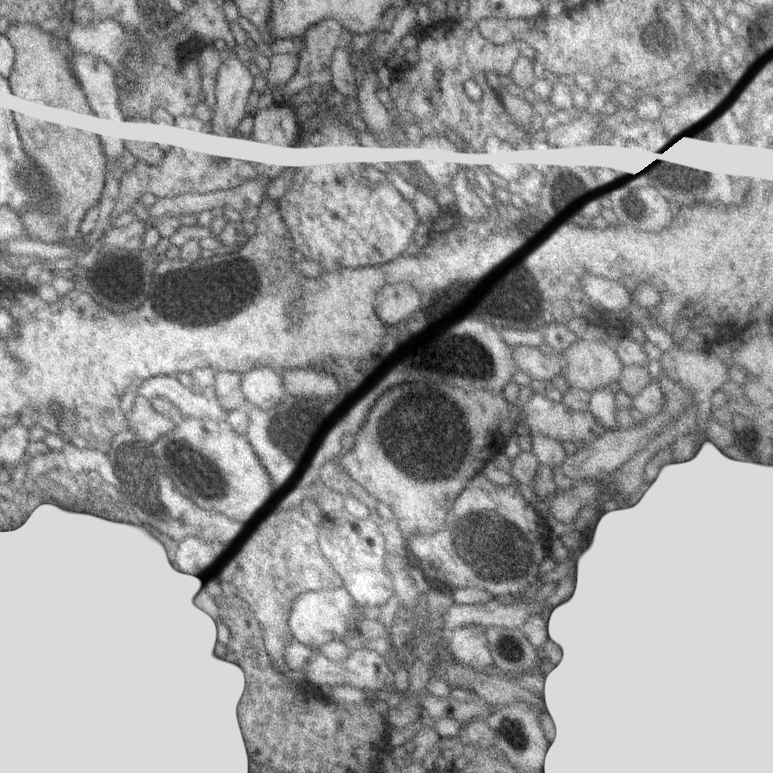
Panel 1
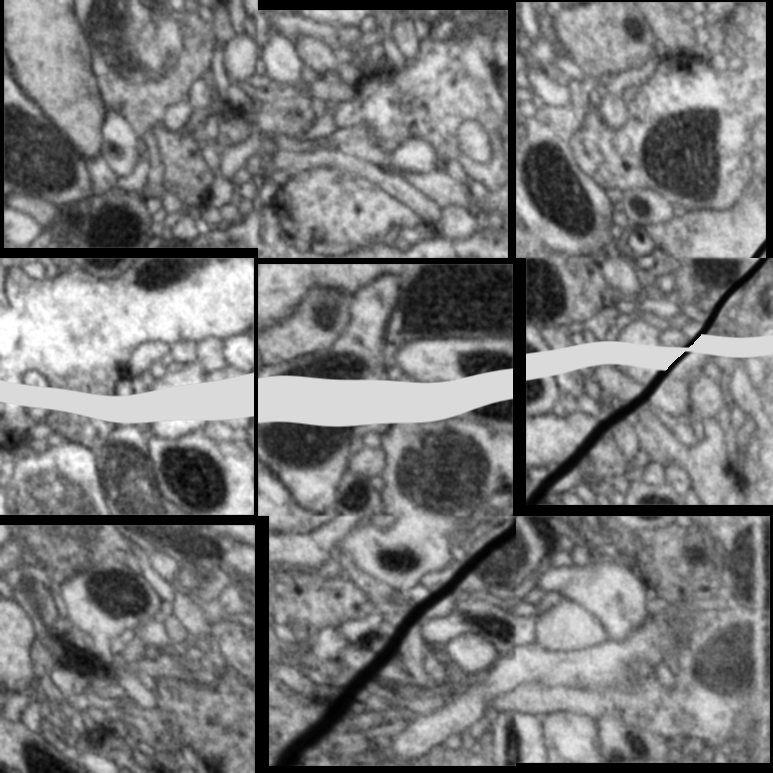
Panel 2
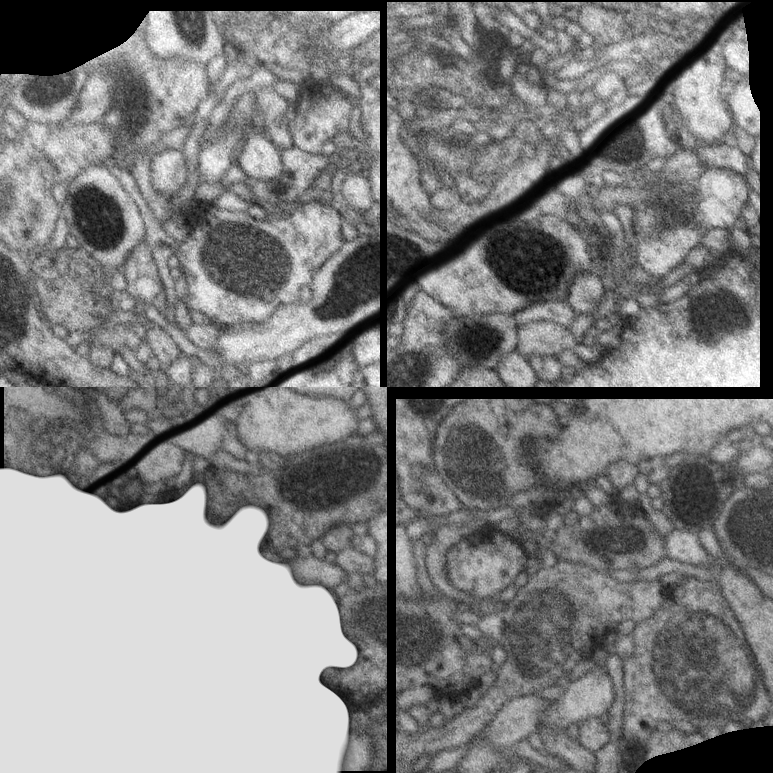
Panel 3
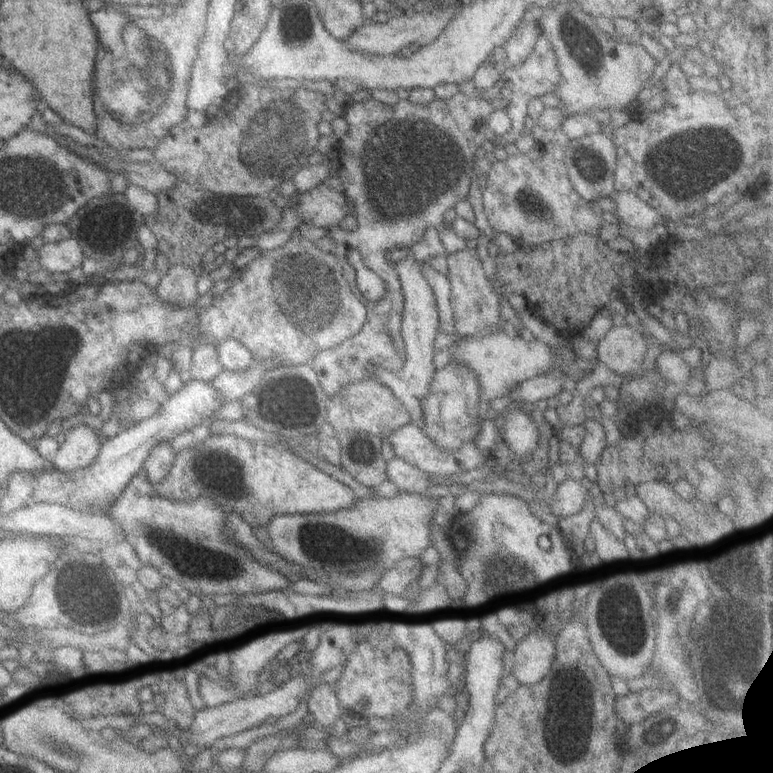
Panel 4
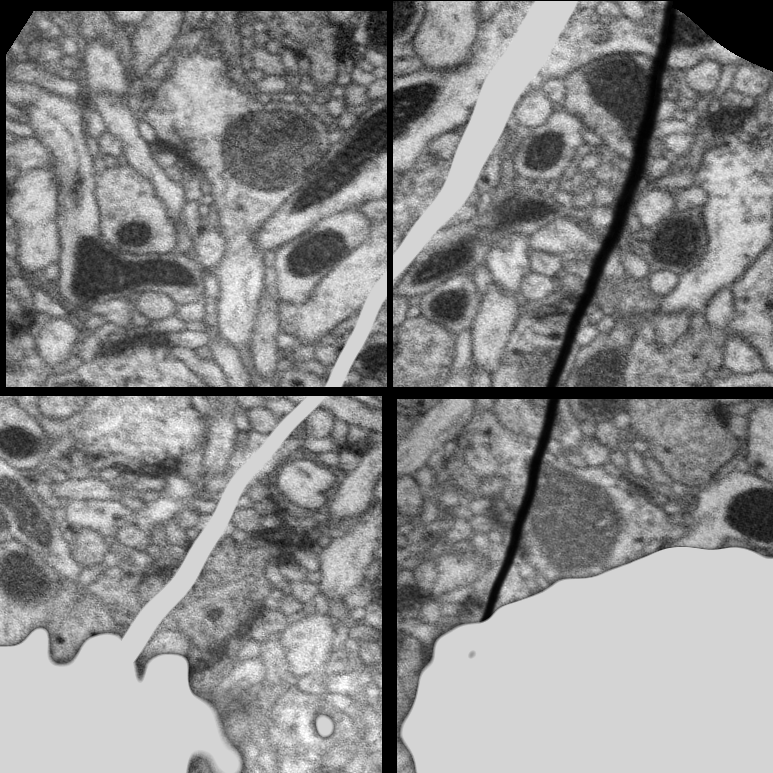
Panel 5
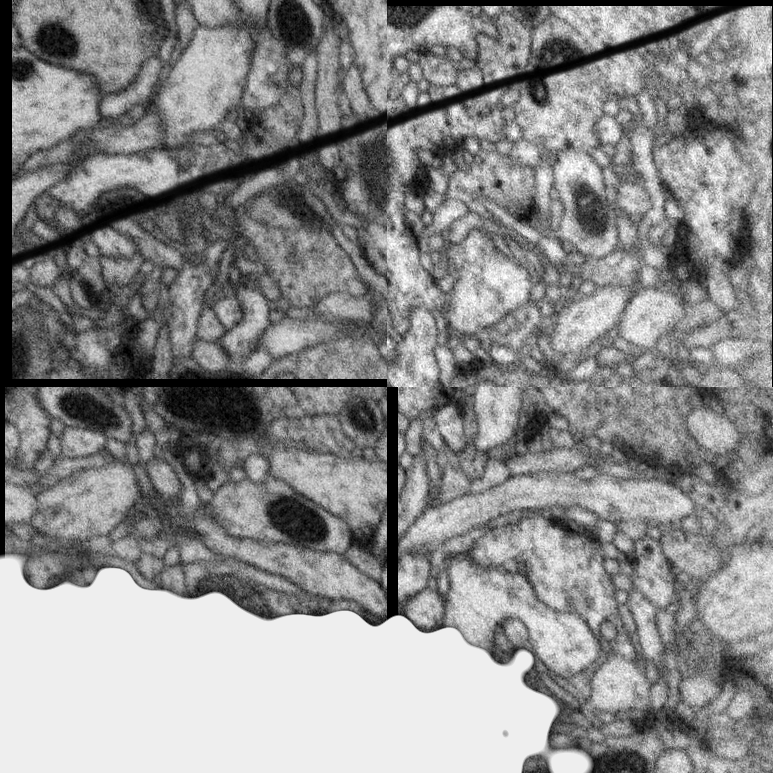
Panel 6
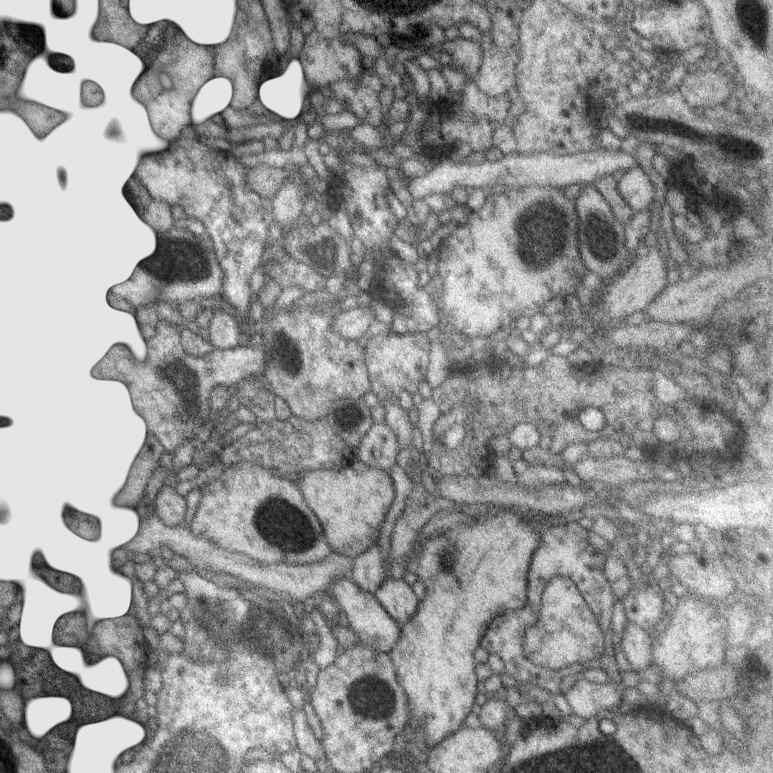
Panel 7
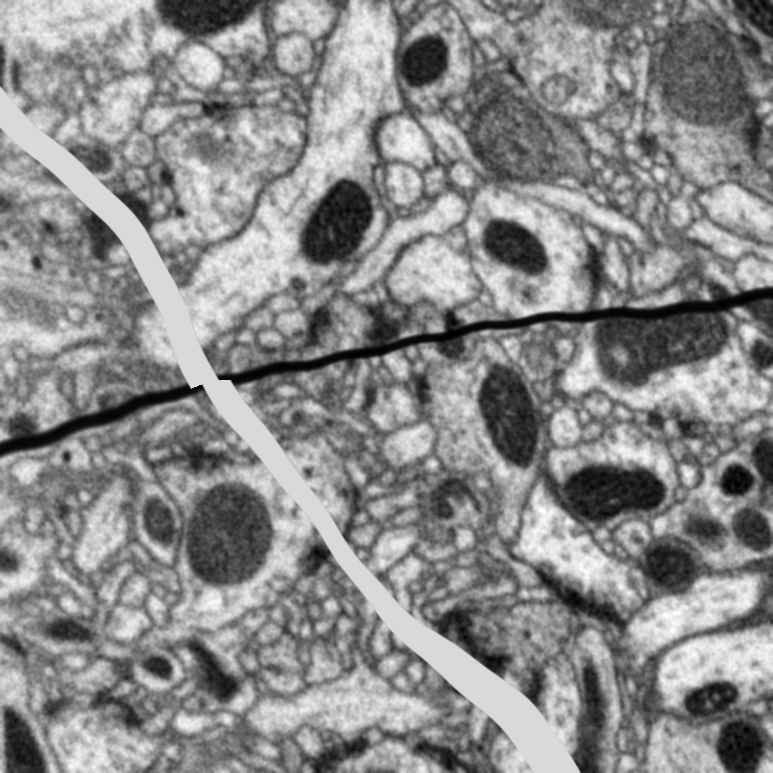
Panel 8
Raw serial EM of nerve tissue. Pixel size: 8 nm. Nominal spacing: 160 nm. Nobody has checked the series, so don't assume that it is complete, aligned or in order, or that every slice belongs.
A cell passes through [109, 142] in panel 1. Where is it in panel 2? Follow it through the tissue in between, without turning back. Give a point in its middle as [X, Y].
[119, 151]

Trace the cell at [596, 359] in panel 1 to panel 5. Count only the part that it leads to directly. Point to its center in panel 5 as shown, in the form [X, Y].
[307, 641]

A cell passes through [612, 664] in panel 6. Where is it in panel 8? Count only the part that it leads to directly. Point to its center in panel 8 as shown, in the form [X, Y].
[201, 65]

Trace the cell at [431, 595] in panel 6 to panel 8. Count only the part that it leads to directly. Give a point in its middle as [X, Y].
[404, 183]

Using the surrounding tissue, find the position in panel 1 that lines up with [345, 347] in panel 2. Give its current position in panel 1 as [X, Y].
[355, 372]

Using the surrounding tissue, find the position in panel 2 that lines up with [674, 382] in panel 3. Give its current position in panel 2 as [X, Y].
[84, 319]

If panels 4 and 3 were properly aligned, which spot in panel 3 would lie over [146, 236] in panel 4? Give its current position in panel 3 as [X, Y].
[655, 498]

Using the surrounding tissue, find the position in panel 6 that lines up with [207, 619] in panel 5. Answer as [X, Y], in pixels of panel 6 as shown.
[679, 423]

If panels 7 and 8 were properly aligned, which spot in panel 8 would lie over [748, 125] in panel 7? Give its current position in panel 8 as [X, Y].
[20, 651]

